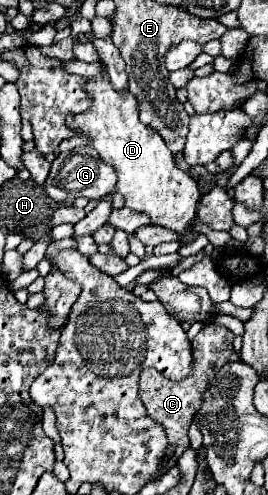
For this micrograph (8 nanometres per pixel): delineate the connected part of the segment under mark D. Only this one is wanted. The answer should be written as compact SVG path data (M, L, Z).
M106 76L90 78L86 90L94 98L92 108L74 118L68 116L66 124L88 134L92 138L90 146L116 170L118 182L114 190L124 196L126 208L146 214L150 226L168 228L178 234L178 242L186 242L192 236L192 222L196 220L196 208L202 196L198 182L174 164L172 152L162 142L162 136L138 120L136 98L130 92L116 92Z

